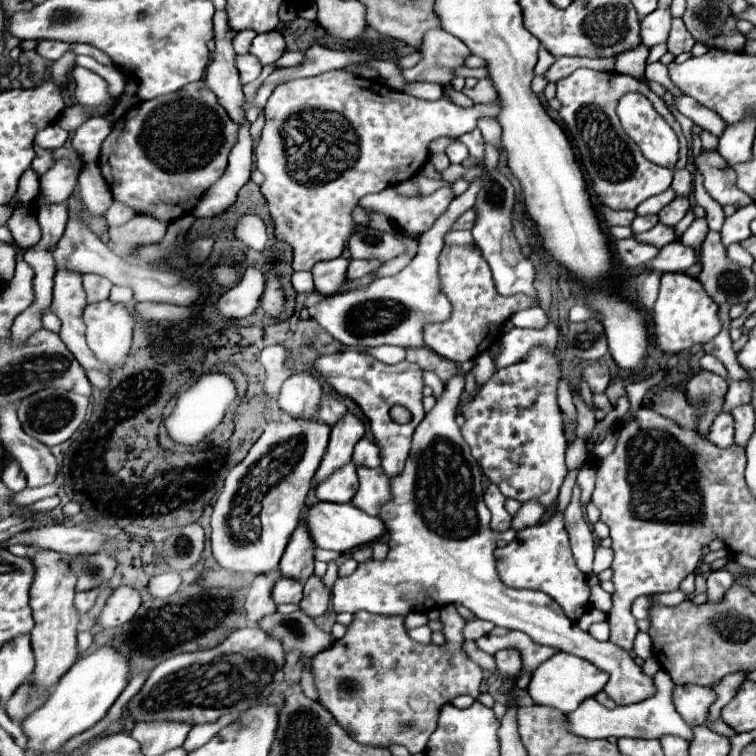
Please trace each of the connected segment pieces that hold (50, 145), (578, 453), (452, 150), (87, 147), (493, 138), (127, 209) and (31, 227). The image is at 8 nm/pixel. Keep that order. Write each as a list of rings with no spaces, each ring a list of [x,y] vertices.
[[[51,124],[51,126],[47,126],[45,130],[41,130],[35,136],[35,144],[41,146],[41,148],[45,148],[45,150],[53,150],[53,148],[63,146],[67,138],[69,138],[69,134],[65,130],[61,130],[61,126]]]
[[[575,438],[575,442],[569,444],[567,448],[567,468],[577,470],[583,466],[583,462],[585,462],[585,440]]]
[[[453,142],[445,152],[447,152],[451,164],[461,164],[469,156],[469,152],[465,150],[465,146],[461,146],[461,142]]]
[[[91,118],[83,122],[71,138],[71,144],[83,162],[95,162],[101,152],[103,140],[111,132],[111,122],[105,118]]]
[[[485,118],[485,120],[479,124],[479,130],[481,130],[481,134],[483,134],[483,138],[485,138],[487,144],[495,146],[497,150],[501,150],[501,126],[499,126],[497,122],[489,122],[489,120]]]
[[[113,198],[111,206],[109,206],[107,214],[105,214],[105,220],[107,220],[107,226],[109,226],[109,228],[115,228],[115,226],[121,226],[121,224],[129,222],[135,214],[137,214],[137,212],[135,212],[131,206],[127,206],[125,202]]]
[[[15,208],[11,218],[7,220],[7,228],[15,240],[15,244],[23,250],[35,246],[41,240],[41,228],[37,226],[35,214],[27,214],[27,208]]]

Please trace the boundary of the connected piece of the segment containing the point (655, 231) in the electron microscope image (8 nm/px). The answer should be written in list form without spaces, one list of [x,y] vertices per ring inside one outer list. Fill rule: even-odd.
[[[657,224],[657,226],[653,226],[651,230],[647,230],[647,232],[643,232],[643,234],[637,234],[635,240],[641,242],[641,244],[651,244],[651,246],[655,246],[655,248],[663,248],[665,244],[669,244],[669,242],[675,240],[675,230]]]

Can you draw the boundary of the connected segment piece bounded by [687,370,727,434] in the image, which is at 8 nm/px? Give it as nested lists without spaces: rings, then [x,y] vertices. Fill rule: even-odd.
[[[701,370],[687,382],[689,398],[705,404],[705,414],[699,420],[699,434],[705,434],[713,424],[713,418],[721,412],[721,402],[727,392],[727,380],[709,372]]]

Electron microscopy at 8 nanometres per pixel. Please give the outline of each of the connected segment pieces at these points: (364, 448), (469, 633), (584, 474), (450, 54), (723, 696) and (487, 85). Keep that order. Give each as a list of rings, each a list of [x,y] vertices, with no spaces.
[[[367,438],[359,440],[359,442],[355,444],[355,450],[353,450],[353,458],[351,458],[351,462],[353,462],[355,466],[377,468],[377,466],[381,464],[381,458],[379,458],[379,454],[377,454],[377,446],[375,446],[371,440],[367,440]]]
[[[473,618],[473,620],[469,620],[467,626],[465,626],[465,640],[479,640],[481,636],[487,636],[491,628],[493,628],[491,622]]]
[[[585,464],[577,474],[577,484],[581,488],[581,504],[587,506],[591,500],[591,492],[595,486],[595,468],[591,464]]]
[[[431,30],[423,38],[423,48],[419,50],[423,60],[403,72],[405,80],[409,82],[437,82],[437,84],[451,84],[455,74],[451,70],[461,68],[471,56],[469,48],[455,36],[447,34],[445,30]]]
[[[729,674],[717,686],[713,686],[713,690],[717,690],[717,702],[709,710],[709,720],[719,718],[721,708],[725,704],[729,704],[729,700],[737,694],[737,690],[739,690],[739,686],[741,686],[743,680],[745,680],[745,674]]]
[[[479,80],[475,88],[463,88],[461,92],[465,96],[469,96],[473,102],[491,102],[493,94],[495,94],[495,88],[493,88],[493,82]]]

